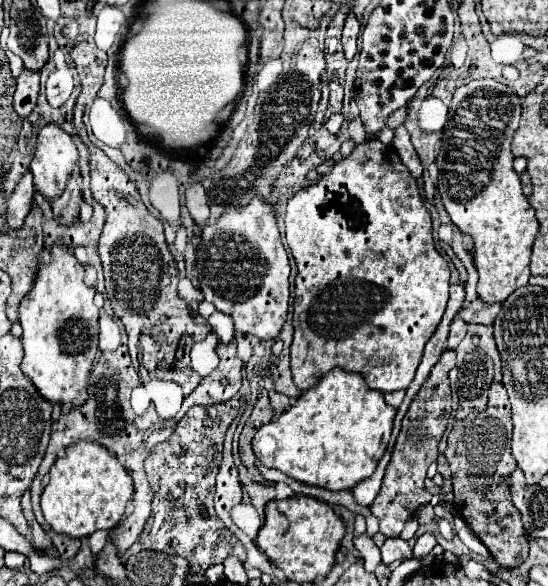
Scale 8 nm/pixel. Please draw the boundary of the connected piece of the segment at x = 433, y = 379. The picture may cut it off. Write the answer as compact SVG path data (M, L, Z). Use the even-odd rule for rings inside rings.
M446 350L438 364L432 368L430 378L420 388L418 396L412 400L410 410L406 412L402 420L402 430L398 436L398 442L392 452L392 460L386 468L382 488L376 496L376 500L370 506L370 512L380 520L380 532L386 538L394 538L402 532L402 526L408 518L414 516L416 508L430 502L430 492L424 488L426 470L438 456L438 442L446 430L450 412L452 412L452 396L450 396L450 382L448 372L456 366L456 352Z

